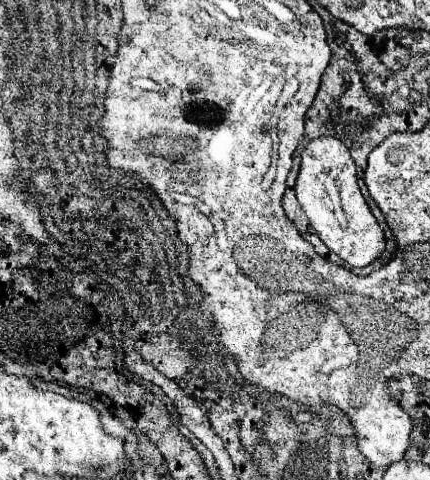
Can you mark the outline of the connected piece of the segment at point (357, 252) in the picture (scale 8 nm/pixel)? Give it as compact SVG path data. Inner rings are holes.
M319 137L305 147L295 191L319 239L351 267L365 267L385 251L383 229L359 191L355 163L342 141Z

